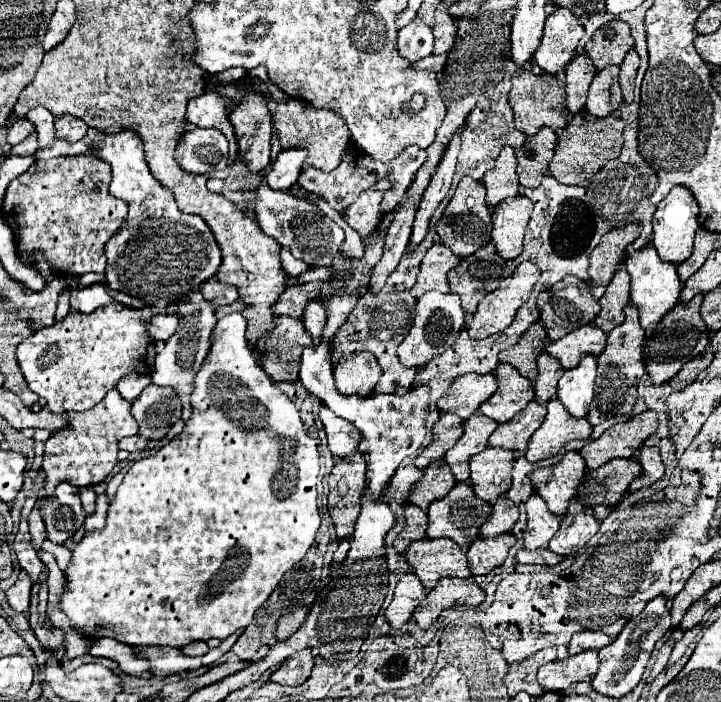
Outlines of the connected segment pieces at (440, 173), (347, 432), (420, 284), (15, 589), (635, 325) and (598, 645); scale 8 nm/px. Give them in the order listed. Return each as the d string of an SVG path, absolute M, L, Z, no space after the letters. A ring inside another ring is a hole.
M461 128L457 130L455 138L451 138L451 142L449 142L449 146L443 154L443 160L439 162L441 166L435 170L435 174L429 182L429 188L423 194L423 202L417 210L417 218L415 218L413 234L411 234L411 242L409 242L409 246L413 246L413 248L427 234L427 226L429 226L429 220L433 216L433 210L439 206L439 202L447 196L447 192L451 188L451 178L453 178L455 164L457 164L457 154L459 154L459 132L461 132Z
M321 404L319 408L319 418L323 422L327 440L329 440L329 450L333 452L333 456L351 456L355 452L355 448L359 446L359 430L355 430L355 426L351 426L351 422L335 416L325 404Z
M435 242L419 268L417 274L417 282L411 288L413 298L419 298L423 292L427 290L439 290L439 292L449 292L449 284L447 284L447 272L451 268L455 268L461 262L461 258L457 258L447 246Z
M21 568L17 582L7 590L7 602L17 610L17 612L25 612L29 610L29 594L31 594L31 580L27 570Z
M627 304L625 306L625 322L615 326L607 334L607 346L597 356L597 378L595 378L595 404L601 412L613 414L631 414L631 408L637 398L637 384L645 374L645 364L641 356L645 332L639 324L639 308Z
M581 630L581 632L573 634L567 652L569 652L569 654L579 654L579 652L583 652L585 648L587 648L587 650L601 650L603 646L607 646L609 640L611 640L611 638L609 638L607 634L603 634L603 632Z

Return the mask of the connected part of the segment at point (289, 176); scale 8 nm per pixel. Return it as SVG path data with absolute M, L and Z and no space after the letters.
M305 148L281 150L281 154L277 156L277 162L265 172L267 184L275 190L289 190L297 182L297 176L305 158L307 158Z

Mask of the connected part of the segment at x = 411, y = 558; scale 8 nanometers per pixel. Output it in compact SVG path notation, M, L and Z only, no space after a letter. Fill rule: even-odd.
M449 538L415 540L409 544L405 558L427 590L431 590L443 576L457 576L457 578L471 576L465 550L459 548L455 542L451 542Z

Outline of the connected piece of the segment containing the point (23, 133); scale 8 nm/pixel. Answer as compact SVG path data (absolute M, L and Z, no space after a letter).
M19 118L13 122L13 126L9 128L9 134L7 134L7 142L9 144L19 144L23 138L27 138L29 134L35 132L35 124L29 122L27 118Z

